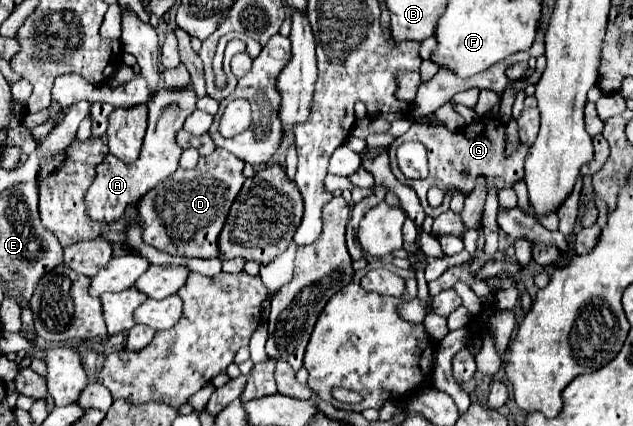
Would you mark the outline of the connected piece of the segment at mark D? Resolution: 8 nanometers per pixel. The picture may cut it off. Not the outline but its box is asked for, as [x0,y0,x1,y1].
[137,149,245,259]

